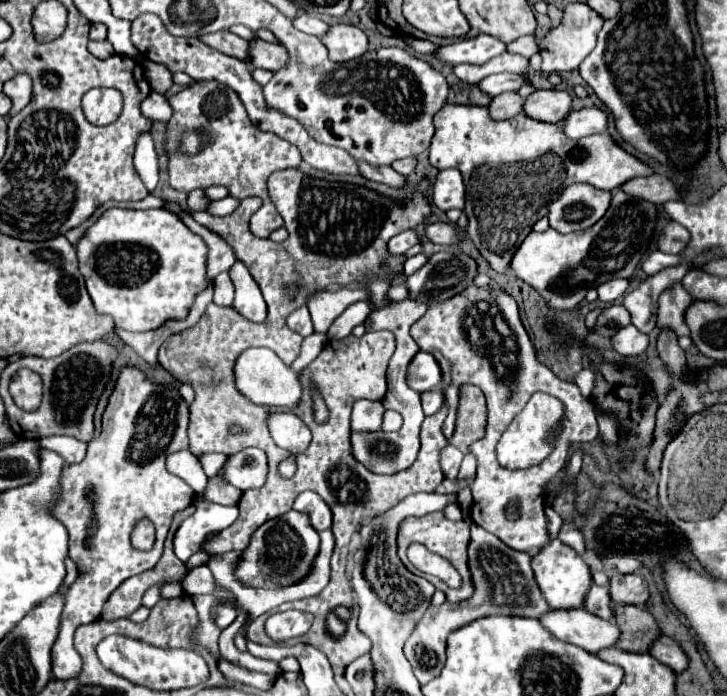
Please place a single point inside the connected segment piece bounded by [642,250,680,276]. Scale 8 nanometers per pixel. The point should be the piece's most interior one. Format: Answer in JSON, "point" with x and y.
{"point":[655,261]}

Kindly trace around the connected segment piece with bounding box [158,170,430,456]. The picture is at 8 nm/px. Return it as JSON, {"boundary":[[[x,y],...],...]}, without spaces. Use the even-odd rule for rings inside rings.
{"boundary":[[[280,170],[276,172],[276,178],[280,178],[280,214],[284,214],[284,226],[288,230],[288,240],[282,244],[276,244],[272,240],[266,238],[256,238],[250,228],[250,216],[260,208],[260,198],[244,198],[240,200],[240,206],[224,216],[210,216],[208,212],[194,212],[192,218],[196,222],[200,222],[202,226],[206,226],[208,230],[214,230],[214,234],[226,238],[226,242],[230,242],[232,250],[236,252],[236,258],[240,262],[244,262],[244,266],[250,270],[252,278],[256,280],[263,294],[263,298],[267,304],[267,318],[262,324],[254,324],[248,322],[246,318],[242,318],[236,310],[232,308],[224,308],[224,306],[216,306],[210,304],[206,308],[206,314],[200,318],[200,322],[184,332],[178,332],[174,336],[170,336],[158,352],[158,362],[162,368],[166,368],[178,382],[182,384],[190,384],[196,392],[196,400],[190,406],[190,426],[188,426],[188,436],[190,436],[190,450],[198,456],[198,454],[221,452],[226,455],[233,454],[233,446],[242,450],[246,446],[256,446],[262,450],[262,442],[274,442],[270,438],[270,432],[266,428],[266,414],[270,412],[270,408],[266,406],[258,406],[254,402],[250,402],[248,398],[242,398],[242,394],[238,394],[238,388],[234,386],[234,362],[238,360],[238,354],[242,354],[246,348],[250,346],[266,346],[270,350],[274,350],[282,362],[292,362],[298,356],[300,350],[300,334],[296,334],[294,330],[288,328],[286,318],[300,306],[306,304],[306,298],[310,292],[326,288],[328,284],[348,284],[348,282],[372,282],[370,286],[370,300],[374,304],[373,309],[383,308],[391,304],[393,301],[387,296],[388,282],[384,280],[388,270],[402,270],[404,264],[404,256],[392,256],[386,250],[386,244],[392,236],[418,226],[428,214],[430,214],[430,204],[424,196],[426,190],[426,182],[422,182],[418,186],[418,192],[414,194],[414,198],[410,202],[406,202],[406,206],[398,206],[392,200],[360,188],[360,186],[352,186],[352,184],[342,184],[342,182],[324,182],[324,180],[314,180],[304,176],[300,170]],[[230,424],[240,424],[244,426],[248,432],[242,436],[230,436],[228,434],[228,426]]]}

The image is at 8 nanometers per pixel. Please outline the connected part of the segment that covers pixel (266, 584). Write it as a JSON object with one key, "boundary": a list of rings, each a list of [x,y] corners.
{"boundary":[[[290,510],[284,516],[264,522],[250,538],[248,548],[242,554],[242,562],[238,562],[238,578],[246,582],[246,586],[258,586],[266,590],[276,590],[278,586],[292,586],[308,576],[314,566],[314,560],[320,552],[320,536],[310,526],[308,514]]]}

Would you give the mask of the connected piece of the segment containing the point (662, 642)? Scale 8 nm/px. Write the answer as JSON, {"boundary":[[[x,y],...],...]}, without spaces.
{"boundary":[[[660,634],[656,642],[650,646],[650,654],[662,664],[670,666],[674,672],[684,672],[688,666],[688,656],[684,654],[684,650],[664,634]]]}

